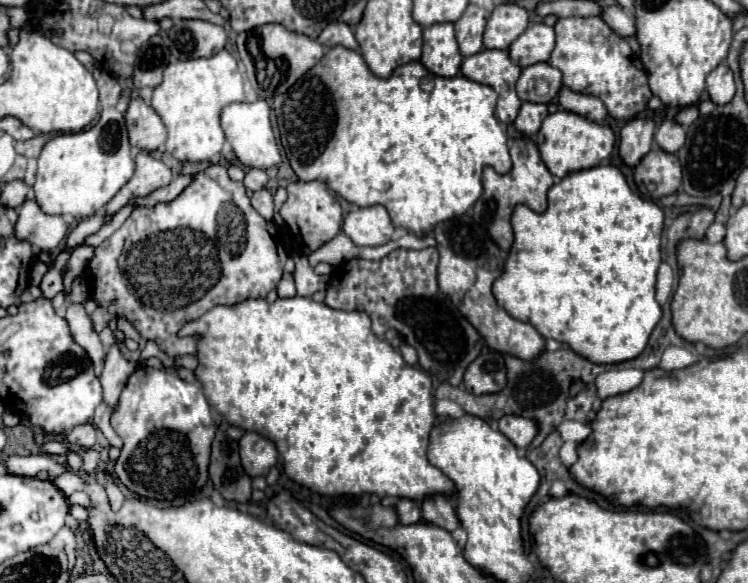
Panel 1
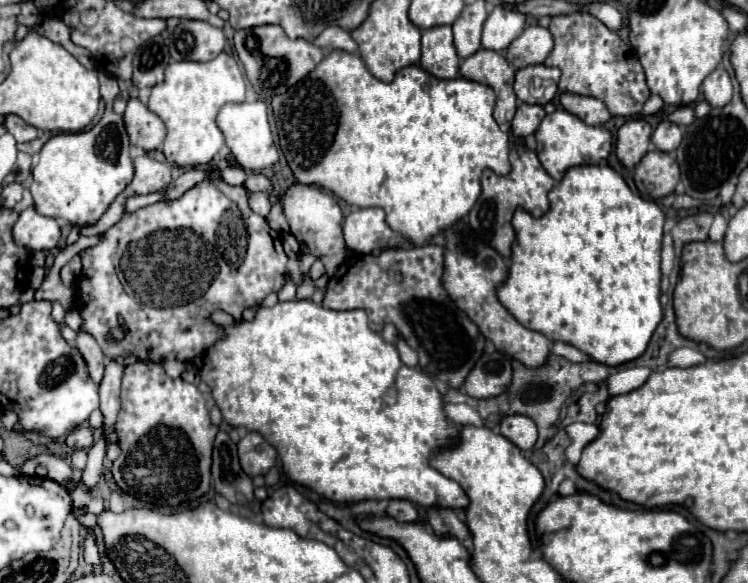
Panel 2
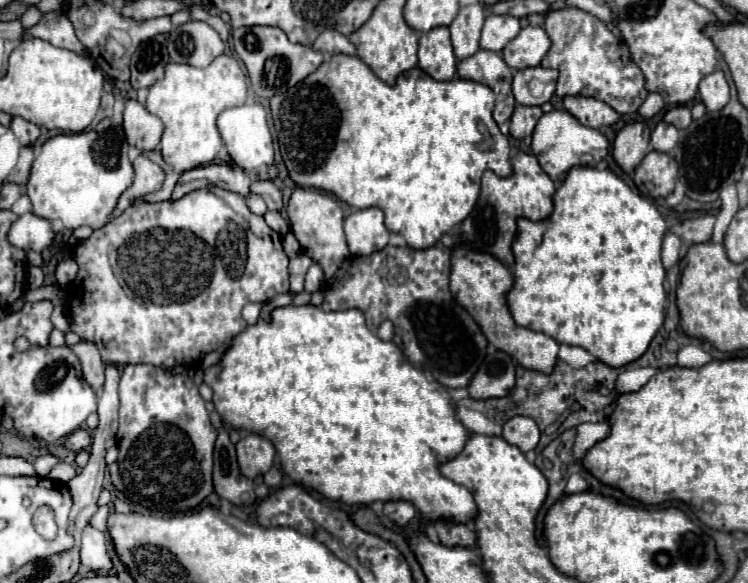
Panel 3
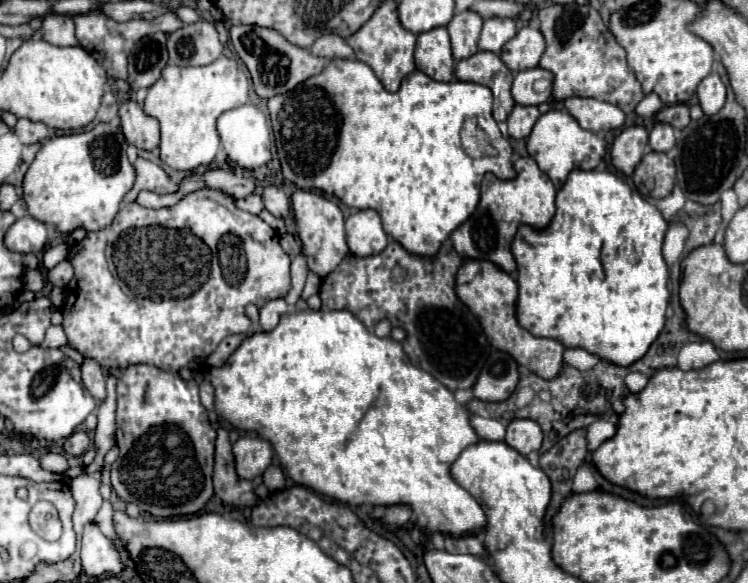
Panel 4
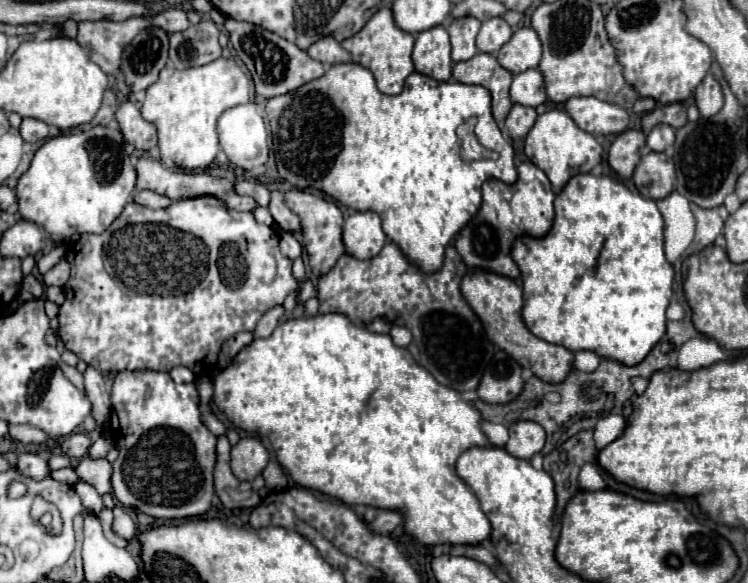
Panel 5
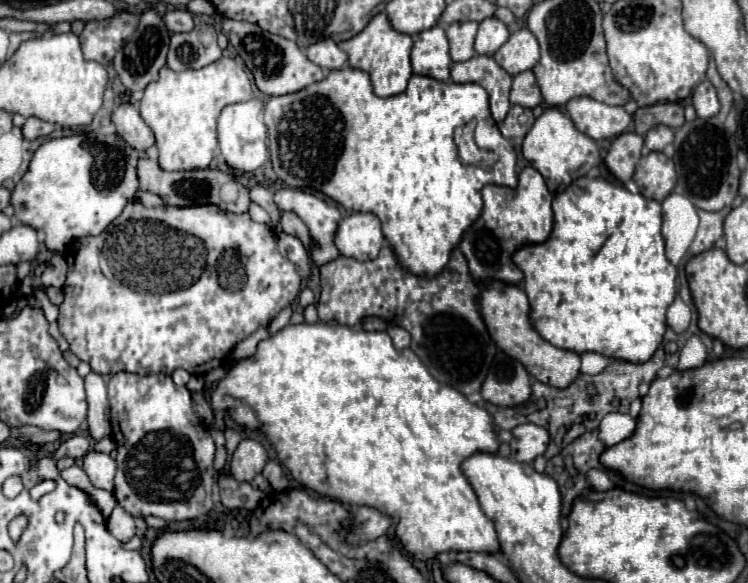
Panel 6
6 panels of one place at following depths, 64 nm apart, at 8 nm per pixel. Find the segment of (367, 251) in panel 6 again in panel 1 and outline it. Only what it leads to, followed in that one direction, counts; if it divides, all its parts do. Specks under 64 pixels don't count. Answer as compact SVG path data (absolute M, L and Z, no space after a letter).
M384 206L352 210L342 226L342 232L356 246L380 246L394 236L394 226Z

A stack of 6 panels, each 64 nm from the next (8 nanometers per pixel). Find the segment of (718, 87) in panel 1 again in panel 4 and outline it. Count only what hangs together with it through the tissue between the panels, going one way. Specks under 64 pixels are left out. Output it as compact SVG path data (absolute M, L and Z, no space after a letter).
M708 74L708 76L698 84L696 96L698 96L698 104L702 106L704 114L706 114L706 116L712 116L712 114L716 114L716 112L724 106L724 102L726 102L726 86L722 84L722 80L720 80L718 74Z

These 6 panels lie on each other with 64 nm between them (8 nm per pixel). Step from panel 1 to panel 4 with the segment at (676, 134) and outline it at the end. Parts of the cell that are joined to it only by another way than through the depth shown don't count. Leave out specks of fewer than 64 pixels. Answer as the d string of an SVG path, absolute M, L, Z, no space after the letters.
M656 124L650 132L650 148L656 152L666 152L676 144L674 128L670 124Z

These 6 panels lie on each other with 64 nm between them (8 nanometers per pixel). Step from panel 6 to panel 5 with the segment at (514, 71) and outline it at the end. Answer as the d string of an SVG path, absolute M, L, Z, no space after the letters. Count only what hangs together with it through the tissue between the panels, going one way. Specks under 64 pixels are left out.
M524 26L512 34L512 38L498 50L496 60L512 74L520 74L524 70L536 68L542 56L542 46L538 34Z

